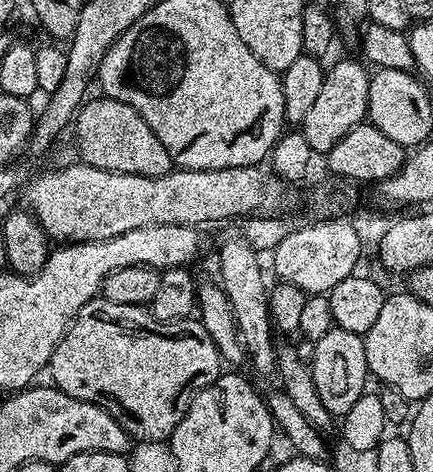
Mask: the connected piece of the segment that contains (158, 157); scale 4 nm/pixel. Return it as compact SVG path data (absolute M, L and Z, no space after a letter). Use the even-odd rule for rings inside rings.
M102 95L101 100L86 99L77 109L71 125L77 131L77 152L82 161L99 170L135 174L136 176L162 176L174 171L175 165L167 146L159 142L155 130L131 106Z

